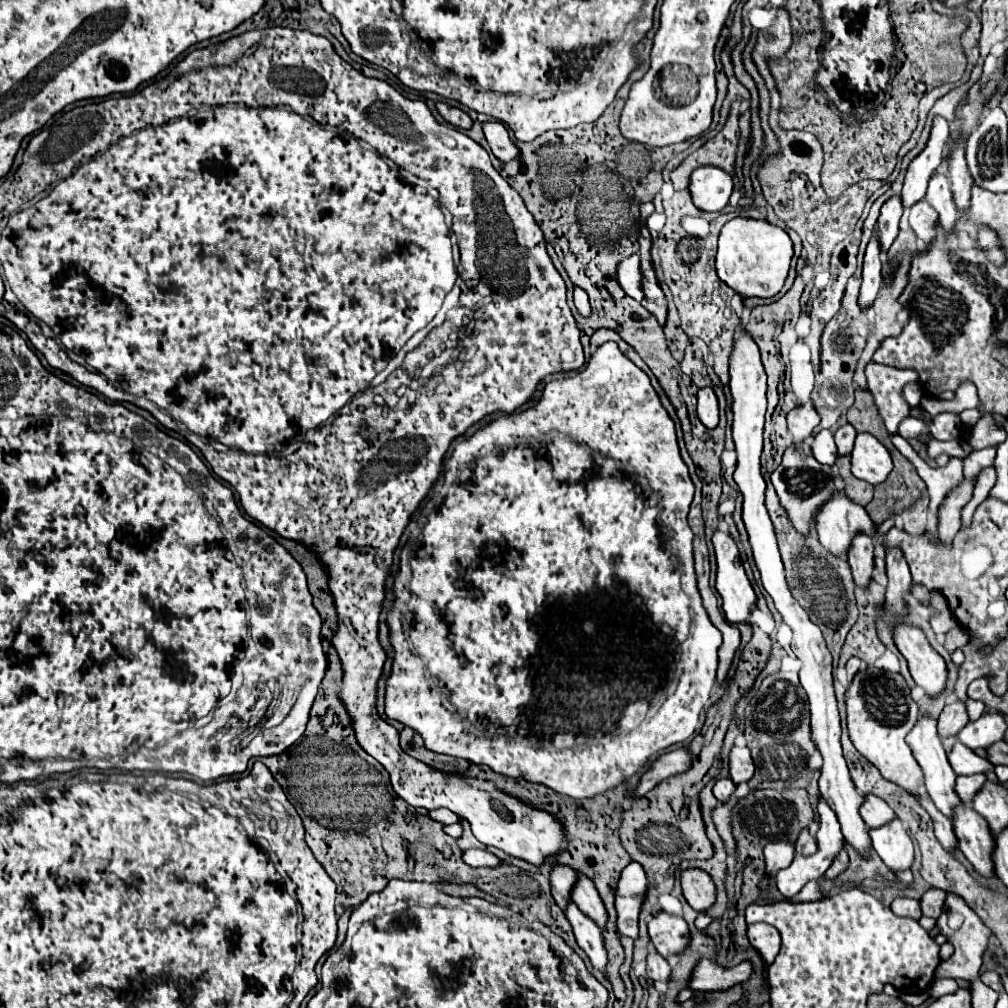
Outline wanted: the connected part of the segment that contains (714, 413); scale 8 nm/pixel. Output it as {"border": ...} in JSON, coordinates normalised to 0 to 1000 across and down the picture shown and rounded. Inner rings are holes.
{"border":[[[697,384],[691,390],[691,412],[701,426],[709,426],[713,420],[713,400],[705,384]]]}

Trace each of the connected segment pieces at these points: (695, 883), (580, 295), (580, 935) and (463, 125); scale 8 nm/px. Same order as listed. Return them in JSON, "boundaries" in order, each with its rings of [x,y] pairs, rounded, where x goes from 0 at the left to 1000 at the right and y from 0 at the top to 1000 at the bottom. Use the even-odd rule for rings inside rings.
{"boundaries":[[[[676,862],[674,874],[680,894],[689,904],[701,904],[709,896],[709,878],[699,864]]],[[[570,285],[570,293],[568,293],[568,297],[570,297],[570,305],[572,305],[572,309],[574,309],[578,314],[582,314],[582,313],[586,311],[582,291],[580,291],[576,285]]],[[[566,894],[566,898],[563,898],[563,902],[559,906],[568,920],[572,938],[584,947],[588,959],[598,963],[602,959],[602,943],[598,939],[596,922],[590,918],[590,914],[586,914],[580,906],[576,906],[568,894]]],[[[434,102],[432,106],[434,106],[436,114],[438,114],[443,122],[447,122],[449,126],[455,126],[455,128],[465,128],[465,126],[469,124],[467,116],[465,116],[461,110],[453,108],[453,106],[447,106],[447,104],[443,104],[443,102]]]]}

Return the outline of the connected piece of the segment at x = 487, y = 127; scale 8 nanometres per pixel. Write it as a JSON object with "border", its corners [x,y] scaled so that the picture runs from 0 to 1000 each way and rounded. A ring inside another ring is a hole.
{"border":[[[483,120],[483,122],[479,122],[479,132],[481,132],[481,138],[483,138],[489,154],[495,160],[501,162],[501,160],[507,160],[507,158],[511,158],[515,154],[515,148],[505,138],[505,132],[503,132],[499,122]]]}

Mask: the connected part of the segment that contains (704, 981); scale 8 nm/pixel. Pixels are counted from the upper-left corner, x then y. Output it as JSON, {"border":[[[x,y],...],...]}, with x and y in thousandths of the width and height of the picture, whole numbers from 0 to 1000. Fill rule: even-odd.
{"border":[[[695,951],[686,965],[684,981],[688,981],[688,983],[721,983],[723,979],[741,973],[745,963],[747,963],[747,959],[743,953],[737,953],[735,957],[721,961],[705,951]]]}

